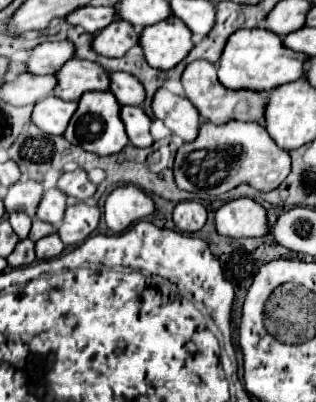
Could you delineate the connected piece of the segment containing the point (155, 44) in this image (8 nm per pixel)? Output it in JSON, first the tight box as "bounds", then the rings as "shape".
{"bounds":[140,16,192,70],"shape":[[[172,16],[164,22],[144,28],[140,46],[152,68],[170,70],[192,50],[192,32],[180,18]]]}

